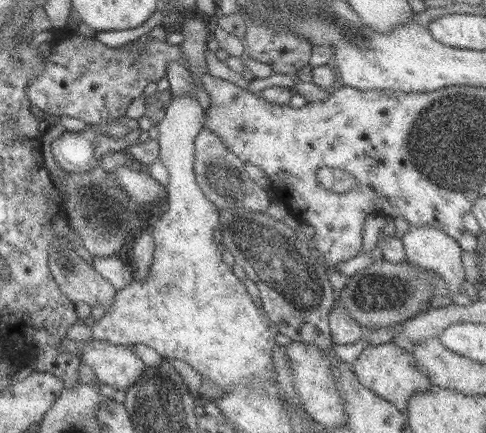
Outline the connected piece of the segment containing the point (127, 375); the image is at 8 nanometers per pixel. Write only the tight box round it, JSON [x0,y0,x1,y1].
[79,338,147,390]

